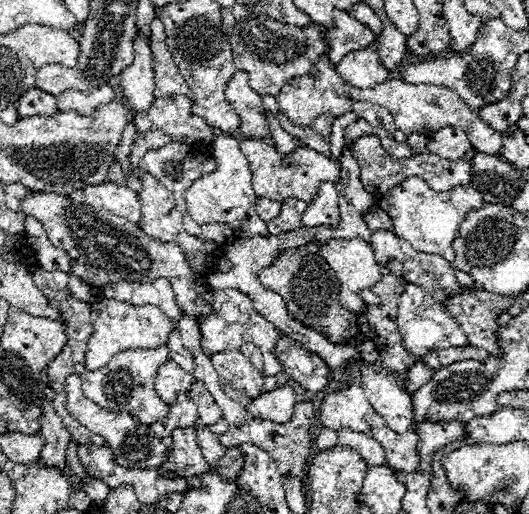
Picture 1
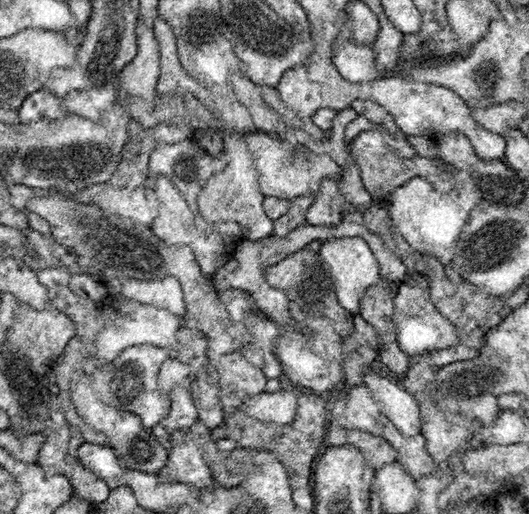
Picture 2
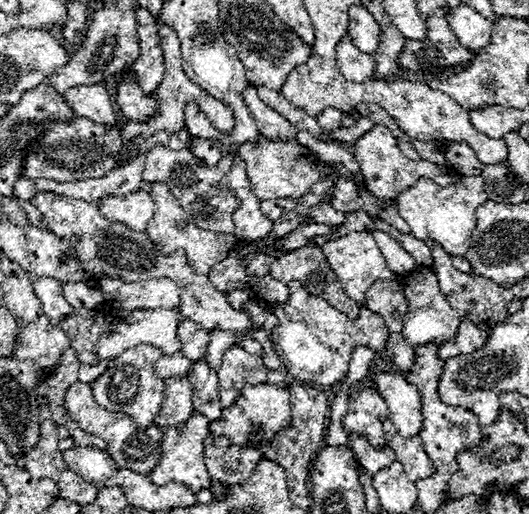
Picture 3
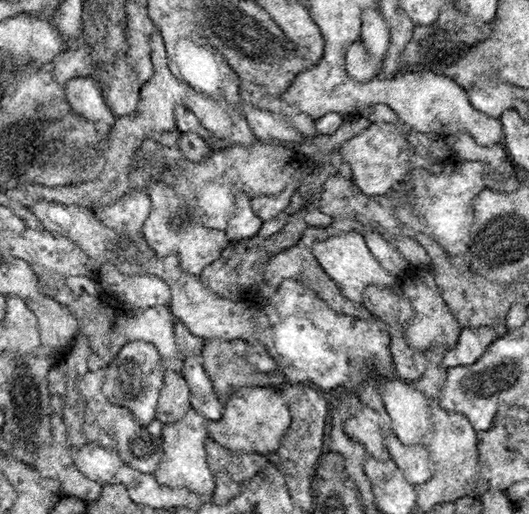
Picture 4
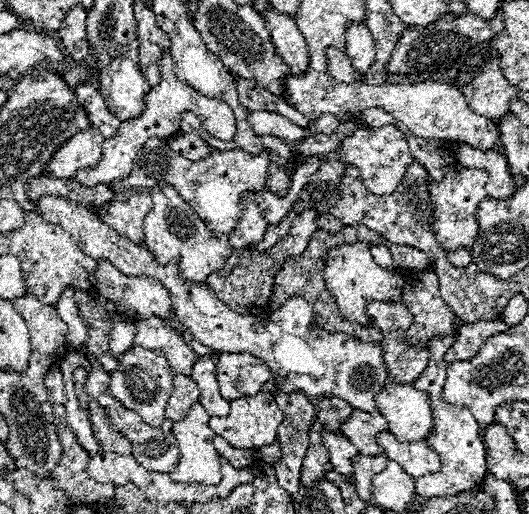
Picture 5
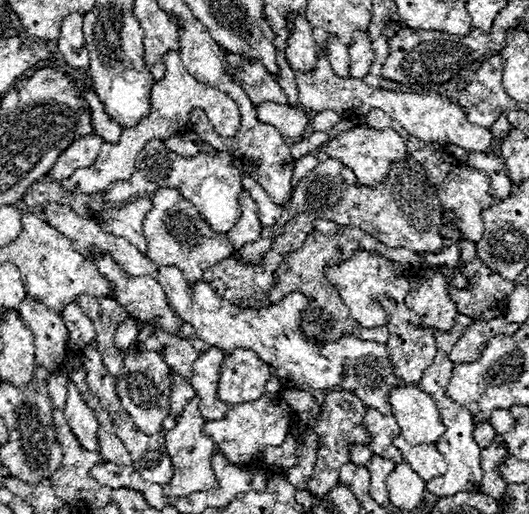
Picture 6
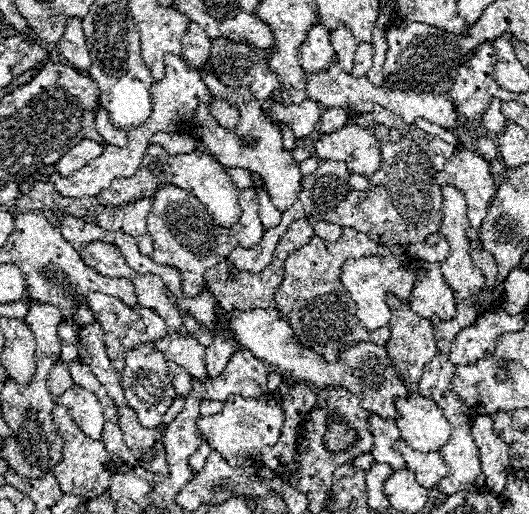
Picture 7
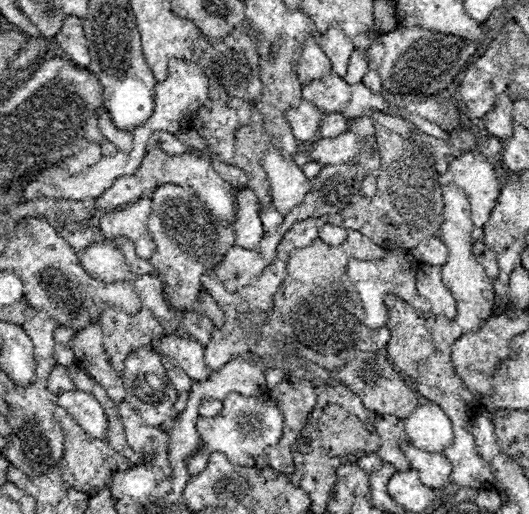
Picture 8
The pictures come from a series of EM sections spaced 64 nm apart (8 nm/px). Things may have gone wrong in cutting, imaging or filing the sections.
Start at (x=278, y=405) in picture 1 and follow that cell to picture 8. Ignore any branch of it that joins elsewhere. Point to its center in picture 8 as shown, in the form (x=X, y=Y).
(x=244, y=429)

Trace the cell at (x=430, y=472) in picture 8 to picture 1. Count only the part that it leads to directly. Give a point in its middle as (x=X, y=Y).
(x=401, y=450)

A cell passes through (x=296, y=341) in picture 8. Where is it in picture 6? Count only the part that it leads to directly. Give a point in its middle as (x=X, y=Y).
(x=329, y=318)

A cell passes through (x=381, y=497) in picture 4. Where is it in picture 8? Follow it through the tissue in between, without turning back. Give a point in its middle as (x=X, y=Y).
(x=406, y=488)

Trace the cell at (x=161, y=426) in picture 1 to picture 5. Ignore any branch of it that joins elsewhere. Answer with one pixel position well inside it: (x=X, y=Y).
(x=186, y=395)

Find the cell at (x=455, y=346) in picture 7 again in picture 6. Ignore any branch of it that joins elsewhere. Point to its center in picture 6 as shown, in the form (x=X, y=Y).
(x=469, y=349)

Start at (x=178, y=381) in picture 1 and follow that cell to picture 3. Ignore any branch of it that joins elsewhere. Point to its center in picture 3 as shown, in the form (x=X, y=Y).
(x=169, y=366)

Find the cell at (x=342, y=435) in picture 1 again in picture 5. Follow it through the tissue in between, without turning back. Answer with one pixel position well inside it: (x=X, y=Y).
(x=366, y=468)

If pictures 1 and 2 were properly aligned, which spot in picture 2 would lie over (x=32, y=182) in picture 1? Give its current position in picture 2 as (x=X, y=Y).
(x=35, y=182)

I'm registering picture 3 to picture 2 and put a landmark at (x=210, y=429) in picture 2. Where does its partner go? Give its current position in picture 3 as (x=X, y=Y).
(x=208, y=424)

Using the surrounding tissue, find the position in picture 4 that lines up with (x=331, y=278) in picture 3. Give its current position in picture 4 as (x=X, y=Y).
(x=323, y=278)

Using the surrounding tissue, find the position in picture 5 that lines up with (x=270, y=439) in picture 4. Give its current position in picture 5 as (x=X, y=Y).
(x=265, y=434)

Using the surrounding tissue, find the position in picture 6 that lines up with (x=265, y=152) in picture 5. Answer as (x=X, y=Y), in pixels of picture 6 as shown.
(x=264, y=149)

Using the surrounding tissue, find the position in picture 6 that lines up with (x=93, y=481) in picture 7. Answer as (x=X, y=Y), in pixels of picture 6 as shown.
(x=95, y=488)

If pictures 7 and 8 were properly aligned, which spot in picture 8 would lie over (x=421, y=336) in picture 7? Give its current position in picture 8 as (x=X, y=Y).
(x=422, y=337)

